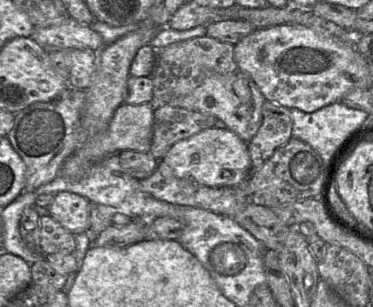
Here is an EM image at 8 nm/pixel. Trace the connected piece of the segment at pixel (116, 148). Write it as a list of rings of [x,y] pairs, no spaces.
[[[151,103],[121,104],[107,130],[99,135],[106,156],[123,150],[148,153],[153,137],[154,108]]]

